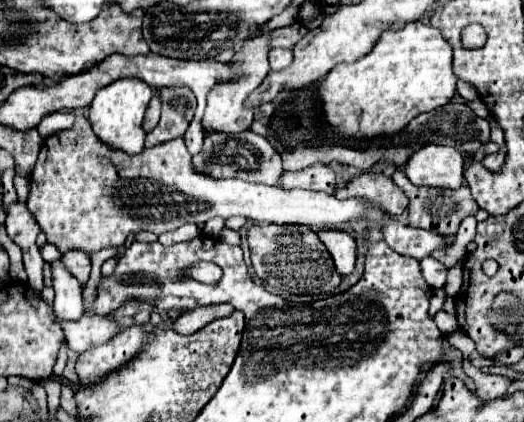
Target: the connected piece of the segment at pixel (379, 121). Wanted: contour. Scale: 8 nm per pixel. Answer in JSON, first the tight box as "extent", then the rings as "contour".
{"extent":[318,22,458,144],"contour":[[[408,22],[400,30],[384,32],[382,40],[378,40],[374,50],[364,58],[352,64],[338,64],[336,68],[332,68],[332,72],[318,86],[318,98],[328,126],[334,128],[334,132],[364,144],[366,140],[370,142],[376,136],[398,134],[418,114],[448,104],[456,92],[456,80],[458,78],[452,74],[450,44],[430,24]]]}

